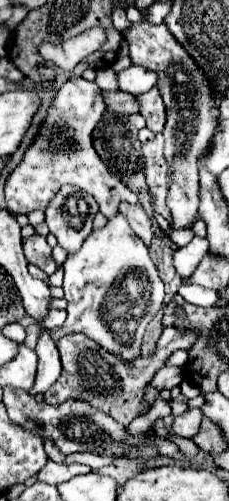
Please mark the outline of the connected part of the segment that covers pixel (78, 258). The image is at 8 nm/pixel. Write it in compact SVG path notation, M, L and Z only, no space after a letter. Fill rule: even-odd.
M118 214L102 230L92 230L86 242L80 246L78 252L70 254L64 268L64 298L68 302L68 318L64 326L50 330L50 336L54 342L64 334L82 332L88 338L92 338L96 344L100 344L108 354L114 354L118 360L130 364L134 358L140 358L142 350L142 336L146 324L156 316L156 312L164 304L164 282L158 276L156 266L152 264L148 256L146 244L132 232L128 226L128 220ZM130 274L142 274L146 278L150 291L144 289L142 296L146 302L114 302L110 298L110 288L124 280Z

